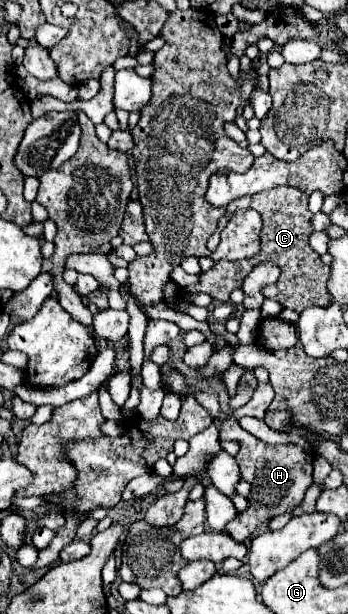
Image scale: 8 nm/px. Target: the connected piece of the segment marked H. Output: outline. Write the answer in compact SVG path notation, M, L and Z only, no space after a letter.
M225 421L221 425L221 437L225 439L233 439L239 443L239 453L235 455L237 463L239 463L239 475L243 481L251 483L251 495L247 497L249 507L245 511L241 511L229 525L227 525L227 533L235 539L235 541L245 541L259 525L267 523L269 519L273 519L275 515L283 515L293 511L301 501L305 491L309 489L311 481L311 471L313 471L313 455L309 451L305 451L299 445L269 445L259 441L257 437L249 435L245 429L241 429L239 423L235 421Z

